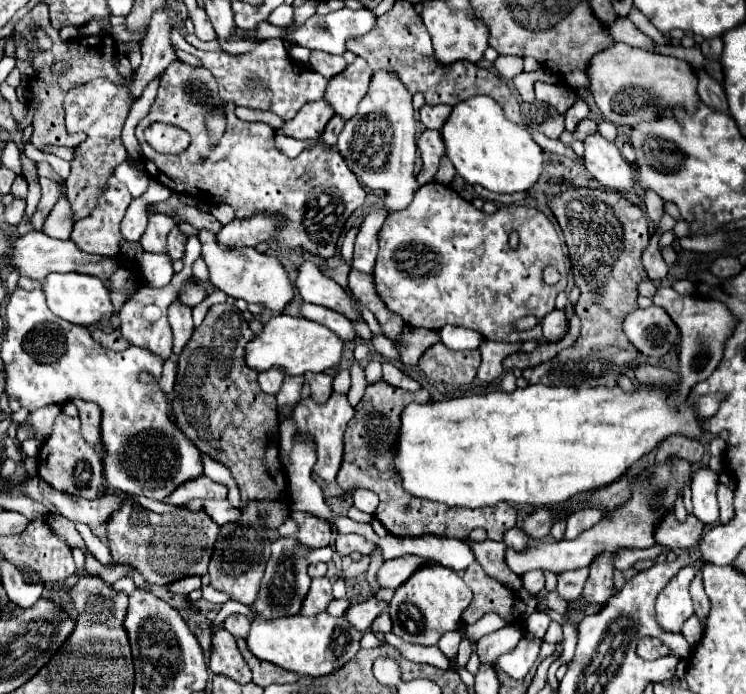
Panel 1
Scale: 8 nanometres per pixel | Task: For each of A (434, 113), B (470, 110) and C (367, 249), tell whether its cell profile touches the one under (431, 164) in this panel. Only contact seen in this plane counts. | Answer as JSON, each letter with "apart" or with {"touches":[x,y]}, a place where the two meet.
{"A":{"touches":[433,129]},"B":{"touches":[443,142]},"C":"apart"}

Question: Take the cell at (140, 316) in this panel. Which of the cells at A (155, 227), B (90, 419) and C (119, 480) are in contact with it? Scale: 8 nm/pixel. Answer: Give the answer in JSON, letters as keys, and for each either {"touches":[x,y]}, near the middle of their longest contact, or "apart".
{"A":"apart","B":"apart","C":{"touches":[149,351]}}

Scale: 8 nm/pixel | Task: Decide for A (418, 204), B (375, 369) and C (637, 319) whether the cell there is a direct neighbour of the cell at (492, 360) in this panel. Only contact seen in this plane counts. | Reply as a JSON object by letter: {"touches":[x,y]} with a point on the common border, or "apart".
{"A":{"touches":[503,342]},"B":"apart","C":"apart"}

